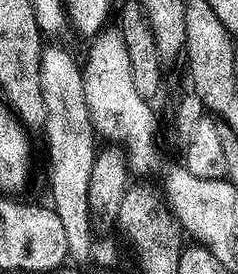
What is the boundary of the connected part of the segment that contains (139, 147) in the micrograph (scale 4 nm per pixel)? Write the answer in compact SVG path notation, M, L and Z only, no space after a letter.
M105 29L91 40L92 48L88 51L88 60L83 60L84 92L86 109L92 118L92 126L109 144L119 145L128 157L128 166L133 172L148 175L156 163L156 115L152 112L153 104L143 99L134 89L134 78L130 69L130 57L126 54L126 41L115 30Z

